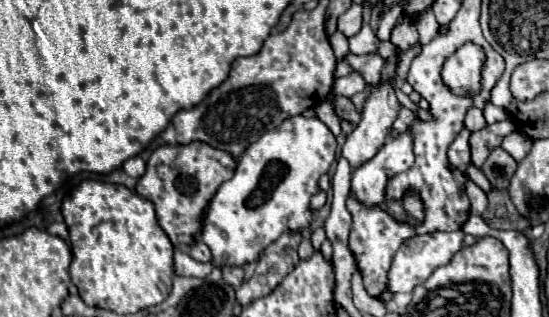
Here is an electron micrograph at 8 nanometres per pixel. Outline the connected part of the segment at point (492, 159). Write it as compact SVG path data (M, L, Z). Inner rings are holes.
M494 148L484 164L484 176L490 180L490 184L496 190L504 190L510 184L510 178L516 172L516 162L510 154L506 154L502 148Z

